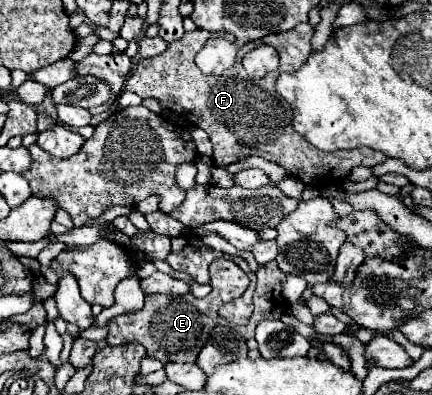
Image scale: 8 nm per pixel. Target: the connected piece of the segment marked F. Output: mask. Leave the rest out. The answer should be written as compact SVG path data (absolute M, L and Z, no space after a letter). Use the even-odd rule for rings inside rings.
M300 23L292 31L273 33L246 43L238 51L236 63L232 69L224 71L224 75L208 77L196 71L194 55L204 47L204 43L214 37L210 31L196 29L192 33L184 33L182 39L168 45L168 51L164 55L158 55L156 59L136 59L136 65L132 69L132 75L126 81L126 89L144 97L154 97L164 109L186 117L196 127L204 129L214 145L214 163L224 167L234 163L238 157L248 155L260 155L272 163L278 163L284 167L292 177L300 179L306 185L312 185L318 189L338 185L346 179L352 167L364 165L372 167L382 161L386 161L386 155L380 155L378 151L372 151L368 147L350 149L350 151L320 151L312 147L300 133L292 127L292 109L288 103L276 93L276 77L280 73L292 73L302 67L302 63L310 55L310 39L312 39L314 27L310 23ZM268 44L275 47L280 55L280 67L274 73L264 75L258 81L250 81L248 75L242 69L242 55L248 53L252 47Z

